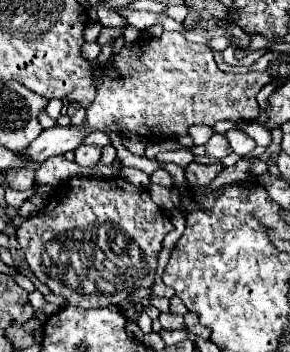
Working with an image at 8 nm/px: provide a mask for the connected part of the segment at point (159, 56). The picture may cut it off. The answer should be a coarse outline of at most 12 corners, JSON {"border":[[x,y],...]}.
{"border":[[179,32],[135,40],[79,128],[27,148],[45,162],[97,130],[145,142],[255,120],[267,70],[219,70]]}

